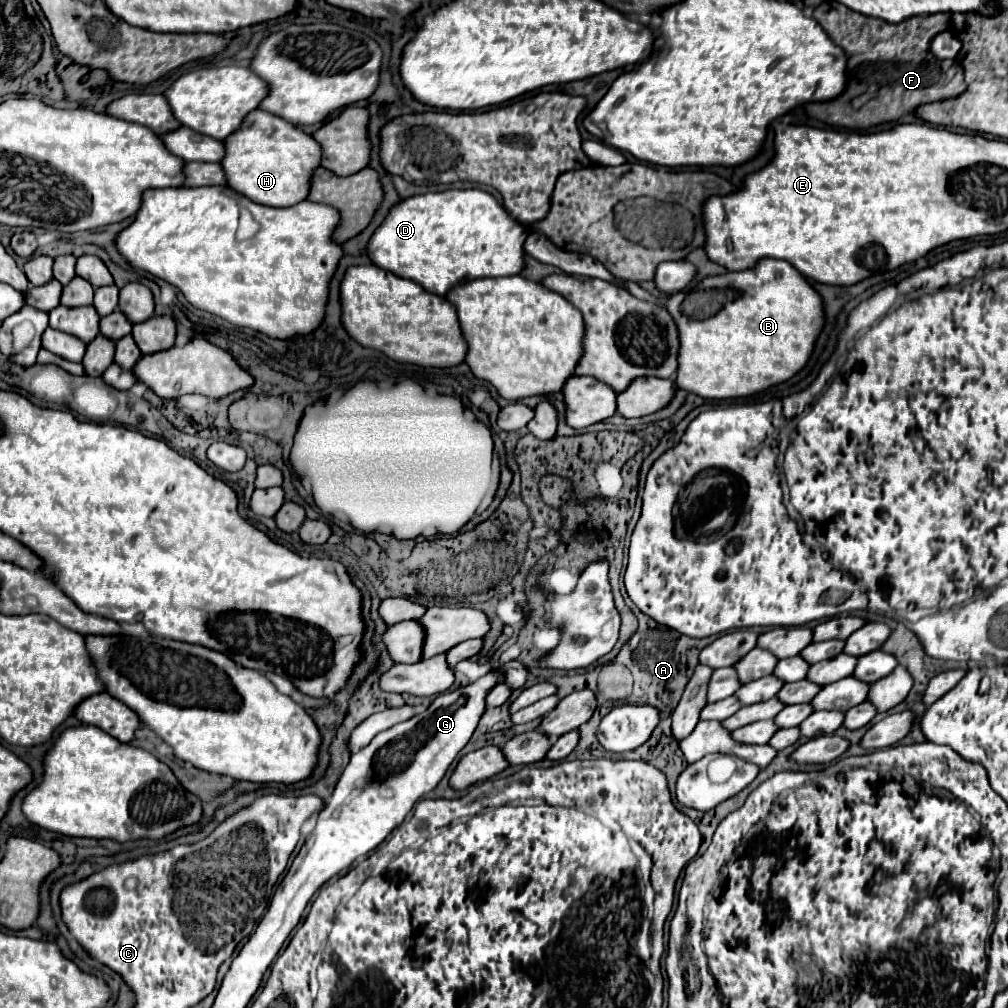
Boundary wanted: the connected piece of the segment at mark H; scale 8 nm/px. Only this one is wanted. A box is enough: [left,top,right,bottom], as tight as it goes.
[221,110,321,206]

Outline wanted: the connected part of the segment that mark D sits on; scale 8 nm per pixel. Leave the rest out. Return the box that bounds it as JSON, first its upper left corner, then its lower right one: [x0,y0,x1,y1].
[367,190,525,296]

